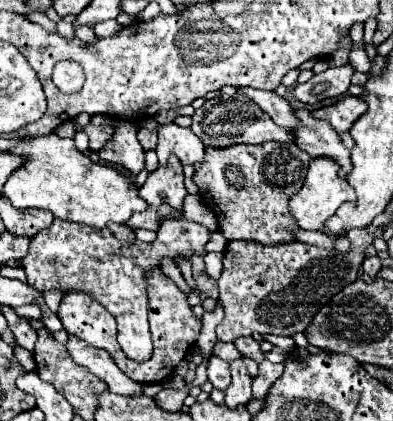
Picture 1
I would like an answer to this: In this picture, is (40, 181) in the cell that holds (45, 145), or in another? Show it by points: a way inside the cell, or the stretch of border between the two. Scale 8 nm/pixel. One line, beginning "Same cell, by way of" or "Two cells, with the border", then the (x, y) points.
Same cell, by way of (42, 163)

